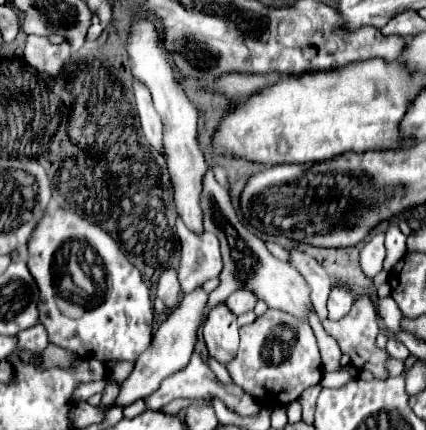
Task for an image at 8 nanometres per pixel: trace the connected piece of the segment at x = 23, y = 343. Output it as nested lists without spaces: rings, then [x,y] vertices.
[[[41,323],[35,325],[35,327],[31,327],[31,329],[21,331],[21,333],[17,335],[17,339],[19,339],[17,351],[21,351],[21,349],[25,347],[25,349],[29,349],[29,351],[41,353],[41,351],[47,347],[47,343],[49,343],[49,339],[47,339],[47,335],[45,335],[45,327],[41,327]]]

